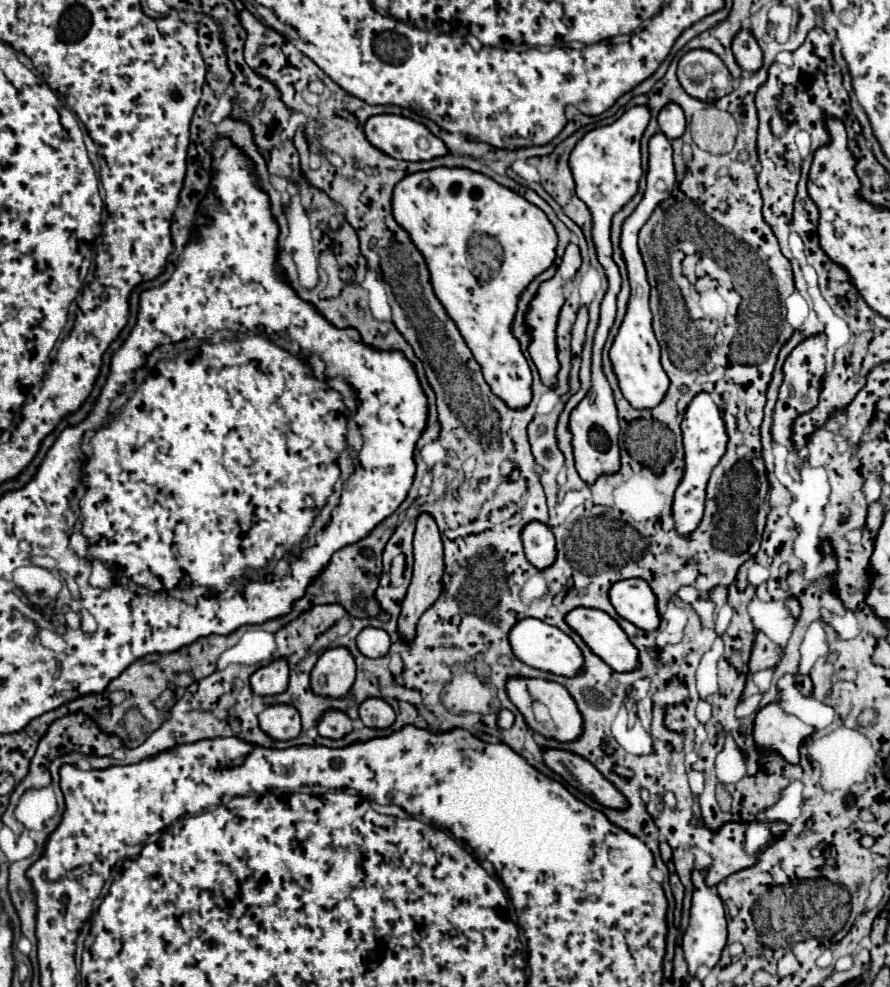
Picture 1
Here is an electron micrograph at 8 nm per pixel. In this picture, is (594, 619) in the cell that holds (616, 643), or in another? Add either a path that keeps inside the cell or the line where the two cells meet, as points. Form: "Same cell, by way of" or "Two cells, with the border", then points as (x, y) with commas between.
Same cell, by way of (604, 629)

